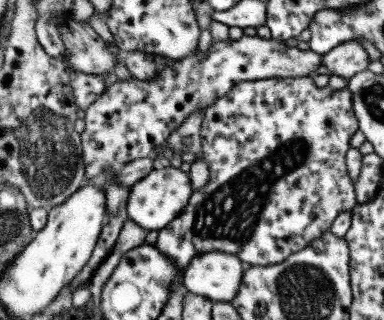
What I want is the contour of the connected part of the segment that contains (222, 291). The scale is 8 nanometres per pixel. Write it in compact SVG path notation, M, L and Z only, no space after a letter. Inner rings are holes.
M208 252L196 256L183 272L186 291L214 303L231 302L238 295L245 265L234 254Z

